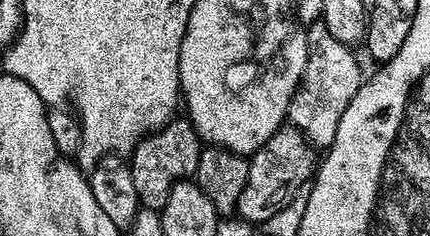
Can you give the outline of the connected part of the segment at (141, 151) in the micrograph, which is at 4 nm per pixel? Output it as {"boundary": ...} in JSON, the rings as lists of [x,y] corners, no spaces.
{"boundary":[[[175,117],[162,129],[147,134],[138,143],[134,153],[129,155],[128,165],[132,172],[132,184],[136,184],[139,207],[161,212],[164,204],[168,204],[168,196],[172,196],[172,188],[176,183],[193,179],[197,175],[204,143],[192,123],[181,117]]]}

